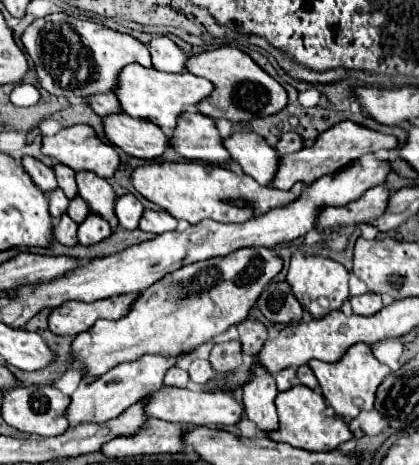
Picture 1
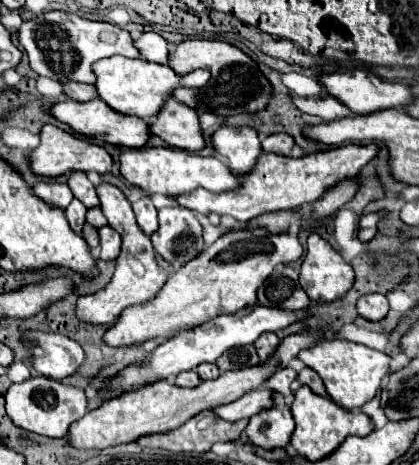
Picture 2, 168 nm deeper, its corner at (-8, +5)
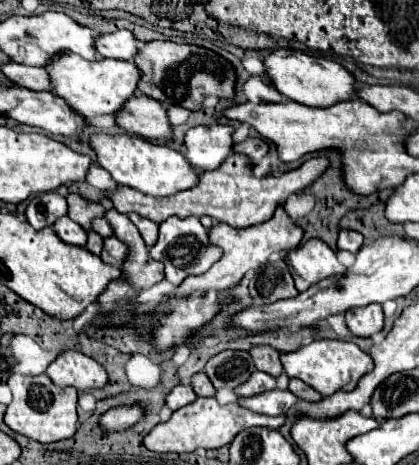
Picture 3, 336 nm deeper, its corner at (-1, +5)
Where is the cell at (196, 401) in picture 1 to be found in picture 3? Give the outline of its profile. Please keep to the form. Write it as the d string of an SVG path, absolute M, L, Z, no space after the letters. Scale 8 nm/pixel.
M269 390L263 394L257 394L253 398L239 398L239 404L259 412L259 414L267 414L267 416L277 416L277 414L285 414L289 408L293 408L297 404L297 396L291 394L289 390Z

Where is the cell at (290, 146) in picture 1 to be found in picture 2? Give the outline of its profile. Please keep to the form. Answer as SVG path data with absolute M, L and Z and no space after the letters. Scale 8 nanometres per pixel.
M280 132L280 134L268 136L268 138L262 142L262 146L264 146L264 152L274 152L274 154L288 156L288 154L292 152L292 148L294 148L294 138L292 138L290 134Z

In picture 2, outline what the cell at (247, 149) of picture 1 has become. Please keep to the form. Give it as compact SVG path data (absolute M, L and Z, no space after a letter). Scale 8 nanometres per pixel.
M222 126L214 132L212 142L216 152L228 158L228 166L238 176L246 176L264 152L258 132L254 128Z

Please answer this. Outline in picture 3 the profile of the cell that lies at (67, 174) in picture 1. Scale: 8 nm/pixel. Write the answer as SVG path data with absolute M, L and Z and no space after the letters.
M69 194L67 196L67 202L69 202L69 218L73 222L77 222L85 232L91 230L91 222L95 218L101 218L107 212L105 206L95 204L95 202L87 202L87 200L83 200L77 194Z

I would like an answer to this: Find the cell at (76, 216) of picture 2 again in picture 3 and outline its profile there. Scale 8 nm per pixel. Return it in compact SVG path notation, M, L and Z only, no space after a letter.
M69 216L59 218L53 224L53 232L65 242L65 244L73 244L73 246L85 246L87 244L87 232L81 230L81 226L77 226L77 222L73 222Z

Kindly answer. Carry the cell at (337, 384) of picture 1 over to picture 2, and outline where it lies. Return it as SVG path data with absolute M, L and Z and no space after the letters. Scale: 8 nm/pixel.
M336 338L322 342L320 346L314 346L312 350L300 352L298 358L306 366L310 366L312 370L316 370L320 374L330 398L336 404L350 408L350 410L364 406L366 402L370 402L376 396L376 392L382 386L382 380L390 372L390 362L392 362L392 358L384 352L378 352L378 350L368 348L364 344L356 344L356 342L348 342L348 340L336 340Z

